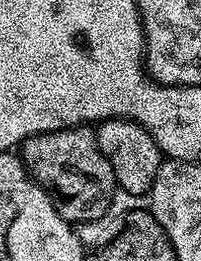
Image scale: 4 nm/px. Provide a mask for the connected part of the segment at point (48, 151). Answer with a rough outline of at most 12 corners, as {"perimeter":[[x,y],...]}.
{"perimeter":[[92,126],[32,135],[19,154],[68,223],[108,213],[118,186]]}

